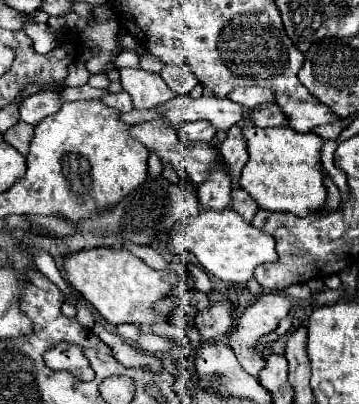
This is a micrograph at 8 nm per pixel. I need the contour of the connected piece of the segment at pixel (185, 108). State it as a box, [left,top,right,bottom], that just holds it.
[160,95,244,131]

